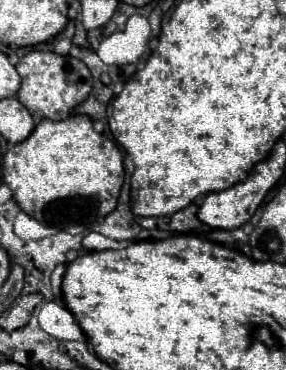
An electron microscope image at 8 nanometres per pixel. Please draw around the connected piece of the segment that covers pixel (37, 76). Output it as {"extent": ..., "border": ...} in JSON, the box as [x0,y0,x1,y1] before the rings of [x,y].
{"extent":[17,51,93,121],"border":[[[31,51],[17,63],[17,73],[21,75],[21,89],[17,99],[29,109],[31,115],[51,121],[61,121],[71,115],[71,111],[83,103],[93,87],[91,71],[87,65],[71,55],[57,55],[51,51]]]}

